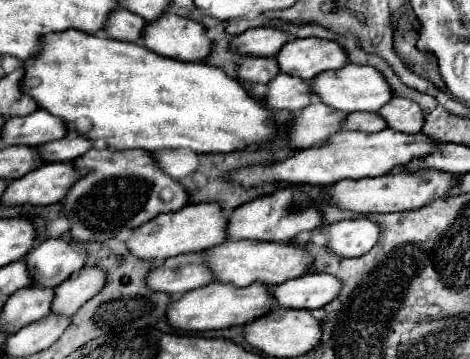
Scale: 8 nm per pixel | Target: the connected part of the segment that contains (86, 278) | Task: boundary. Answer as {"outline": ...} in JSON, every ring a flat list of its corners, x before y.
{"outline":[[83,267,81,271,73,273,69,281,61,283,55,289,55,297,51,303,51,313,71,317,77,309,95,297,105,285,105,273,99,267]]}

